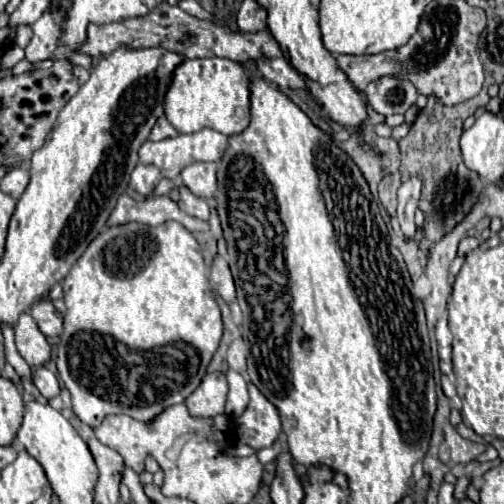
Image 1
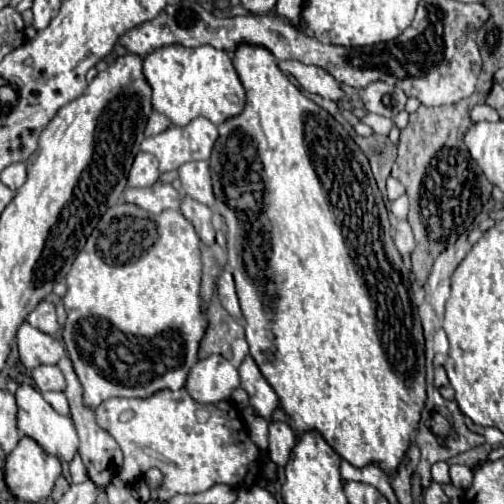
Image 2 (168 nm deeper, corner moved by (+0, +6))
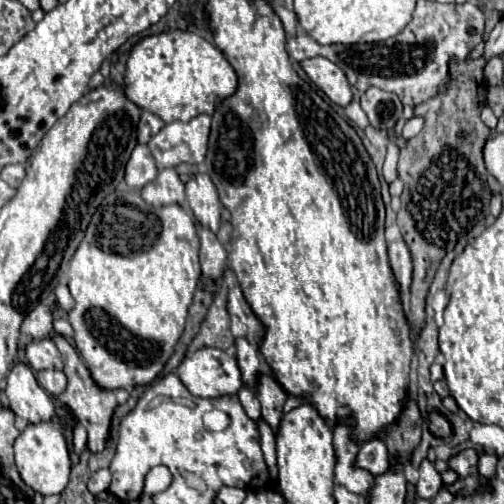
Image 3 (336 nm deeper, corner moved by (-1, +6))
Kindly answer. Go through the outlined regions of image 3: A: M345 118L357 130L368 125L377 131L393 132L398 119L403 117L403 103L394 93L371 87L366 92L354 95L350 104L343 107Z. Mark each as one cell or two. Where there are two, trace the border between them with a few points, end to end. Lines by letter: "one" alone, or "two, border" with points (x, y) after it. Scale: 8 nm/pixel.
A: two, border (358, 96), (358, 103), (365, 113), (369, 124)

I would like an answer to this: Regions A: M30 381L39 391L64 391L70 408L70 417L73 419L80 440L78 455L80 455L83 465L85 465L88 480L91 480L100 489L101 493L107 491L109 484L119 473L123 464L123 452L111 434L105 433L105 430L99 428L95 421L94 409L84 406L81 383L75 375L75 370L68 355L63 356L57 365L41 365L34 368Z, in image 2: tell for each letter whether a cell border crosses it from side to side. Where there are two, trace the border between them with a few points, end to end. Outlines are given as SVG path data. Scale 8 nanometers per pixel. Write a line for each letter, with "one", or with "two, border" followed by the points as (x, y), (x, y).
A: two, border (55, 365), (60, 369), (65, 380), (64, 390)

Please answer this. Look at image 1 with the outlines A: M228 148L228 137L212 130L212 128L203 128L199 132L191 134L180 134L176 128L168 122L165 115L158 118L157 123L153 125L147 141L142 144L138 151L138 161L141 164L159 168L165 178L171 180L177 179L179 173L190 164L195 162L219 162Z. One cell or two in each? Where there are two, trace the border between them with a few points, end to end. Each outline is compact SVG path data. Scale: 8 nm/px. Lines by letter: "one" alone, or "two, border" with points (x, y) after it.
A: two, border (177, 132), (173, 136), (162, 139), (147, 139)

